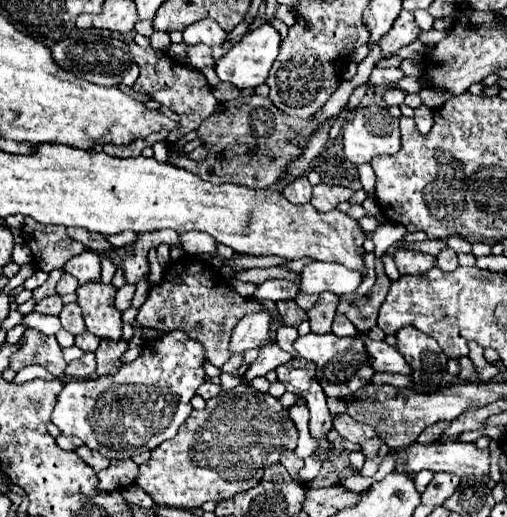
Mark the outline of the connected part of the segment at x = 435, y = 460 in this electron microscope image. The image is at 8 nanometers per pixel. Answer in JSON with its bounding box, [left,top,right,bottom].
[393,442,489,478]

